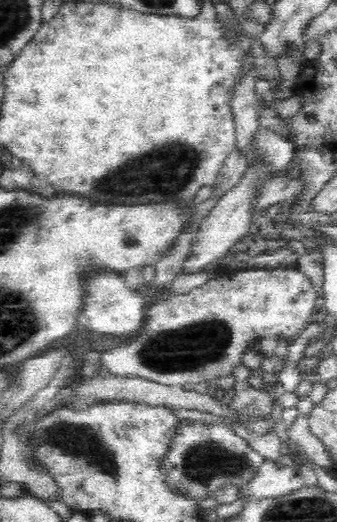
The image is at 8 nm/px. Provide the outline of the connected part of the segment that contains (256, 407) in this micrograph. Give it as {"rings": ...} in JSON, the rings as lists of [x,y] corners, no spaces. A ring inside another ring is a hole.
{"rings":[[[244,362],[236,364],[233,369],[236,382],[229,396],[231,407],[245,415],[261,416],[270,413],[273,409],[273,396],[266,391],[255,389],[246,379],[252,375],[252,369],[248,369]]]}

